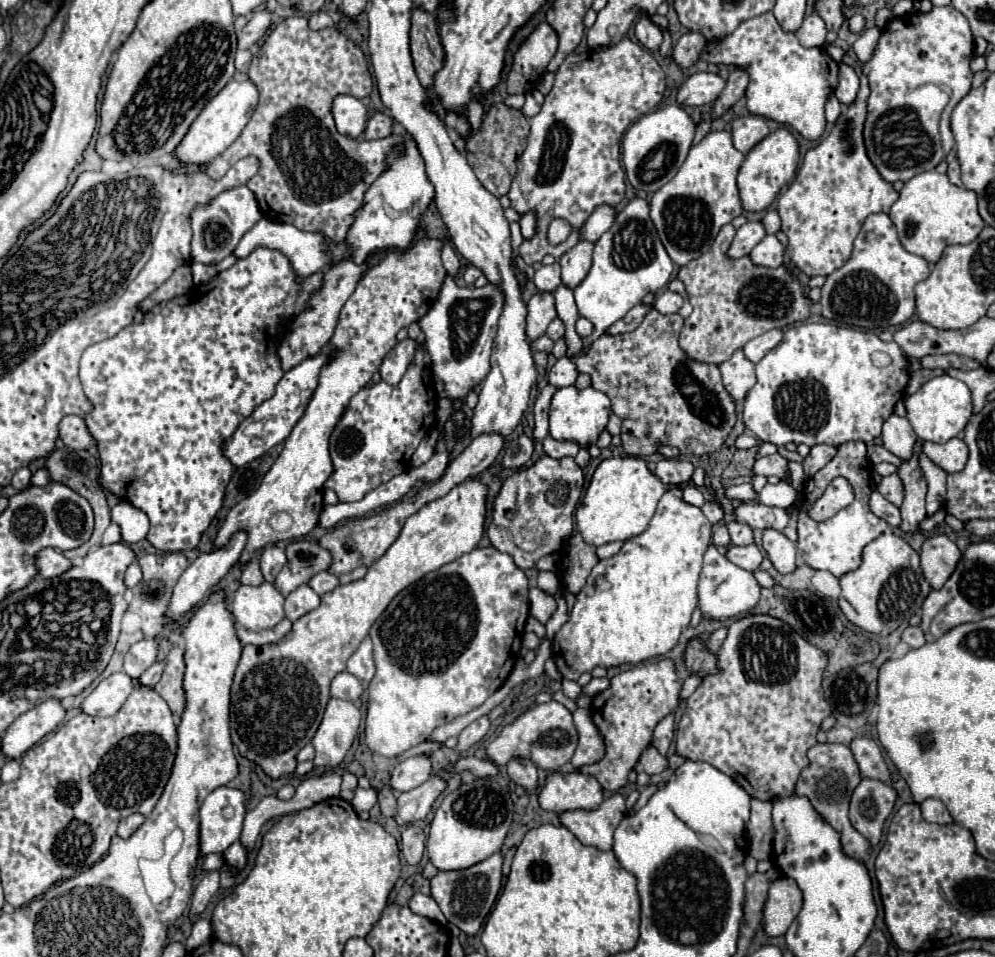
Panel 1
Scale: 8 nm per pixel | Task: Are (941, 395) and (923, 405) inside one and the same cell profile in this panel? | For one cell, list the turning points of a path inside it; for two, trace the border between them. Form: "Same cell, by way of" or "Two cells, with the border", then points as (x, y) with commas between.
Same cell, by way of (933, 402)

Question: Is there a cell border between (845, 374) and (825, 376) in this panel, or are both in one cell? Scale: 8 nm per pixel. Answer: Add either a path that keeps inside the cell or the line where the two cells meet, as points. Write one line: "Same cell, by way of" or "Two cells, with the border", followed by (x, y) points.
Same cell, by way of (835, 376)

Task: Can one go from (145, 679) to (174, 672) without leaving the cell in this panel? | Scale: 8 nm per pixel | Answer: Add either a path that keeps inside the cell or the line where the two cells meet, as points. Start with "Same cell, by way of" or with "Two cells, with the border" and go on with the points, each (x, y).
Two cells, with the border (154, 689), (154, 686), (156, 686), (156, 684), (160, 681), (160, 678), (163, 674), (165, 668), (164, 659)

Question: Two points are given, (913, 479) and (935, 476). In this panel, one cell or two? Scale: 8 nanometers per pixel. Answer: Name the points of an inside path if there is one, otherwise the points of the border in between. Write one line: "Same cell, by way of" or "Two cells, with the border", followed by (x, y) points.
Two cells, with the border (921, 449), (920, 453), (918, 454), (918, 460), (920, 468), (924, 473), (924, 478), (926, 479), (928, 485), (928, 493), (926, 498), (927, 517)

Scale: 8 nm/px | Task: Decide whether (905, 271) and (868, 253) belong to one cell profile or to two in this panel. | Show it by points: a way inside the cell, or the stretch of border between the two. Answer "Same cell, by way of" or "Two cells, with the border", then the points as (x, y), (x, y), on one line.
Same cell, by way of (909, 261), (900, 255)

